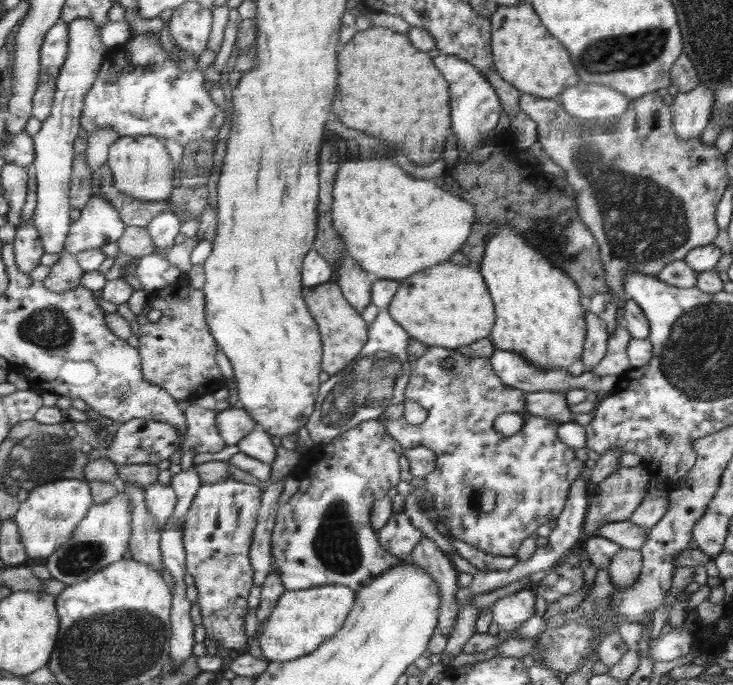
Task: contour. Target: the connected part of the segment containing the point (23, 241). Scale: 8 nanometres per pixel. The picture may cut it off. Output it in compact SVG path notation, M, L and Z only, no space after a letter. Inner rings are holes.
M34 216L23 225L20 225L15 252L17 254L18 267L25 274L32 275L32 272L41 265L42 258L46 254L46 248Z

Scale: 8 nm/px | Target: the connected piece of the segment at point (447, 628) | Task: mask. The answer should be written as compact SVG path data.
M426 536L418 543L411 552L409 560L413 561L416 566L420 566L424 572L428 572L428 576L432 576L432 580L436 580L436 586L440 588L440 596L443 602L440 603L440 633L447 637L456 626L456 616L458 616L460 603L456 601L456 592L460 587L458 583L459 568L454 563L453 557L439 549L439 546Z

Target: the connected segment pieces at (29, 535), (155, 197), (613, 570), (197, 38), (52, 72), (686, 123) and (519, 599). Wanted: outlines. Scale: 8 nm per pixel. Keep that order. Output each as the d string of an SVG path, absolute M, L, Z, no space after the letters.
M66 478L31 491L15 518L20 525L23 543L30 559L55 555L63 544L72 540L79 524L88 516L93 506L95 496L88 480Z
M150 135L127 136L118 139L111 150L109 165L115 176L115 185L122 192L143 201L168 201L168 196L174 190L174 184L172 184L174 164L166 148L166 139Z
M620 547L616 555L610 559L607 570L614 589L624 589L626 585L630 587L638 579L642 565L643 558L640 550Z
M188 2L182 7L173 9L169 32L181 52L187 52L198 58L208 44L210 26L212 26L212 10L204 8L198 2Z
M60 21L50 32L40 54L40 80L39 84L59 80L63 72L64 65L67 64L69 53L71 52L71 32L70 23Z
M699 84L688 92L678 93L672 102L675 113L676 136L690 140L701 136L714 110L714 92Z
M532 587L524 588L512 595L502 597L492 605L492 620L500 630L519 629L534 614Z

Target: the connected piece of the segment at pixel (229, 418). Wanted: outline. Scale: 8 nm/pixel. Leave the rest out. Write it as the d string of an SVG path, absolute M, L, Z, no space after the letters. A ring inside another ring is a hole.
M234 407L219 412L216 416L216 425L228 445L238 444L246 434L250 434L252 429L258 427L256 421L244 409Z

